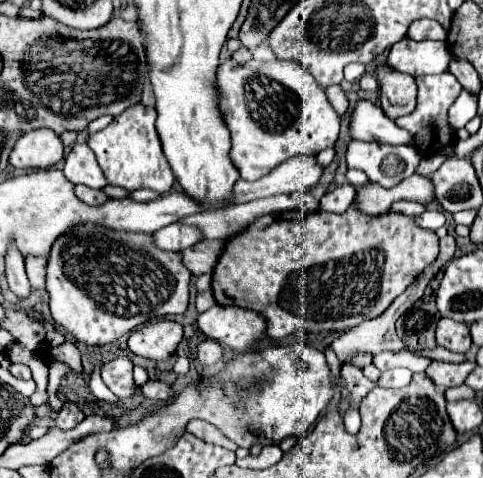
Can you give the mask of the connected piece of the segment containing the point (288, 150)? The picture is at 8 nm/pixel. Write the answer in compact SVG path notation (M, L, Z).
M227 59L223 65L219 65L217 79L221 91L221 111L231 131L231 161L243 179L259 179L291 157L311 157L327 147L335 147L339 139L341 119L327 101L325 91L297 63L277 59L271 63L261 63L253 59L245 65L237 65L233 59Z

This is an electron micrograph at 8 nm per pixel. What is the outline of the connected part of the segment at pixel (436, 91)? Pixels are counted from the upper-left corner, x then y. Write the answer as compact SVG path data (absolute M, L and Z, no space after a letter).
M449 71L439 73L439 75L419 77L417 85L419 85L419 97L417 97L415 111L411 115L405 115L403 119L395 119L395 123L415 135L415 141L417 141L415 145L417 145L419 153L427 157L427 155L435 155L437 151L441 151L443 147L447 147L455 141L455 131L449 127L449 121L447 121L447 109L459 97L463 87L459 85L457 77Z

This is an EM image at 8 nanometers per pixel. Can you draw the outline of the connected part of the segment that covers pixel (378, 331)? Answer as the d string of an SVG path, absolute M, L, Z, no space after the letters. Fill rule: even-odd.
M447 235L447 237L443 237L441 239L441 253L439 253L439 257L431 263L431 265L427 265L425 269L423 269L423 273L415 279L415 283L405 291L405 293L401 293L389 307L387 307L387 311L383 313L383 315L379 315L379 317L375 317L375 319L369 319L369 321L363 321L361 325L357 325L357 327L353 327L351 331L347 331L347 333L343 333L341 337L337 337L331 345L333 345L333 349L335 349L335 353L337 353L337 357L343 361L345 357L349 357L351 353L371 353L371 355L377 355L377 353L381 353L381 351L392 350L398 351L405 346L405 338L398 337L395 331L395 321L397 321L397 315L403 315L405 313L405 309L409 307L409 305L413 305L415 301L419 301L421 297L423 297L423 291L425 291L425 287L429 285L429 281L439 273L439 269L447 263L447 261L451 261L453 259L453 255L455 255L455 239L451 237L451 235Z

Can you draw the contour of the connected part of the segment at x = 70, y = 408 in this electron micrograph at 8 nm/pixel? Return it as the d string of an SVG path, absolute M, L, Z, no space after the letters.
M70 401L64 402L63 409L59 411L59 415L55 419L55 427L67 431L67 429L73 429L75 425L79 425L83 419L85 419L85 415L83 415L83 411L75 403Z

